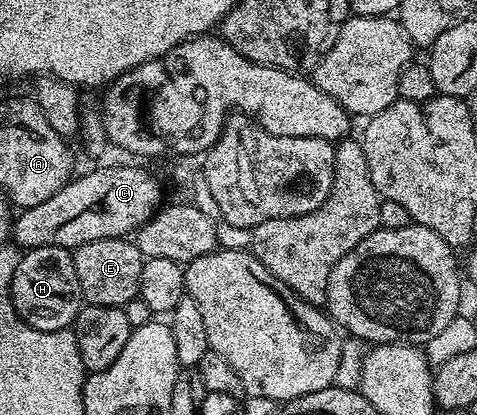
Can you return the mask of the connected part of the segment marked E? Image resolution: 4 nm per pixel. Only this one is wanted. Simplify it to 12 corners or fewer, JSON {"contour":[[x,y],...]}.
{"contour":[[130,238],[72,250],[82,298],[121,307],[139,298],[145,262]]}

